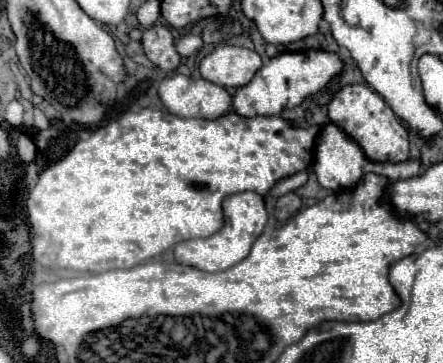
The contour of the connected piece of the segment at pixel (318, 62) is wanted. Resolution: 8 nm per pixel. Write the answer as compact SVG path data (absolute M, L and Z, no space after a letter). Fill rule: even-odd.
M311 49L303 53L279 53L257 71L257 75L249 85L237 89L233 97L233 109L241 113L241 117L279 115L283 109L297 107L303 103L303 99L325 89L325 85L341 71L343 71L343 61L333 51Z

